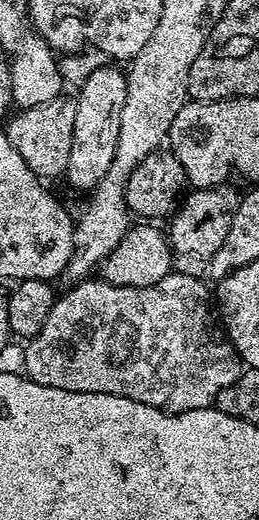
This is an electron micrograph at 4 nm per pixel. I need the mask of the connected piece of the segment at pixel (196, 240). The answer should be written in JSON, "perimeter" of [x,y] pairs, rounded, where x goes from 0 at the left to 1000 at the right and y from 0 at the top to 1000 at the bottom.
{"perimeter":[[[768,362],[695,387],[691,398],[649,425],[653,475],[668,481],[680,521],[714,531],[788,533],[807,521],[807,500],[830,496],[846,473],[876,458],[900,406],[923,390],[923,369],[900,362]]]}

